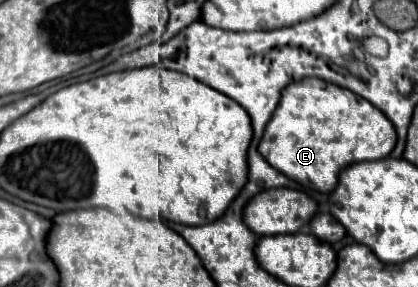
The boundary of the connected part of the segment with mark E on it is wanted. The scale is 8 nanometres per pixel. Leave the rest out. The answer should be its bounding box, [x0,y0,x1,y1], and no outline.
[258,77,394,193]

